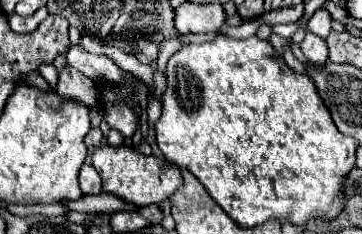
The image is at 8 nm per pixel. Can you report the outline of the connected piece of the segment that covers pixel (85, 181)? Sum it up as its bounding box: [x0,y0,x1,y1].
[79,164,101,194]

